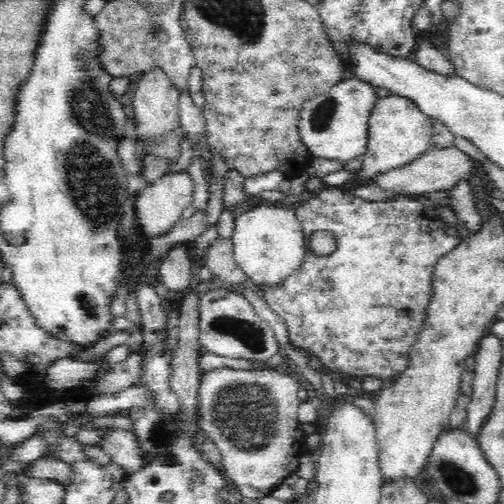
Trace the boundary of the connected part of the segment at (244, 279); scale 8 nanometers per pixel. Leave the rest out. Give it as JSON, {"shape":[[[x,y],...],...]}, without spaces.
{"shape":[[[218,237],[207,251],[205,266],[229,287],[253,287],[246,273],[235,261],[232,239]]]}

